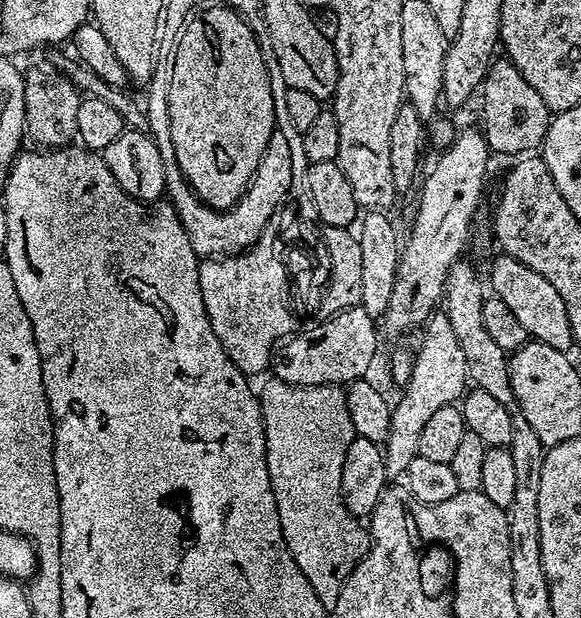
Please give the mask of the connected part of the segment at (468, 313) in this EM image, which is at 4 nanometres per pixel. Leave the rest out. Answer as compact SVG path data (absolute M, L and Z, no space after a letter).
M467 260L453 263L444 285L443 309L450 320L450 328L454 328L454 336L462 347L462 356L466 356L466 368L471 385L482 392L490 392L498 404L512 408L516 406L516 397L510 384L508 371L509 355L486 332L486 324L482 321L482 308L486 297L486 286L480 283L476 270Z

